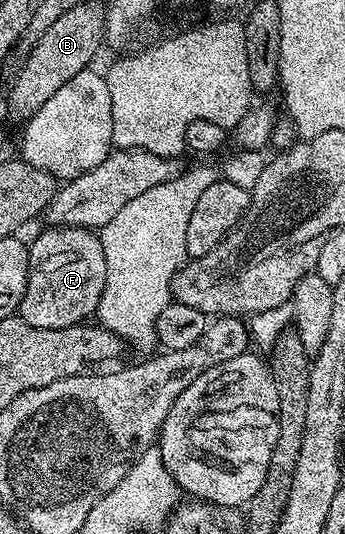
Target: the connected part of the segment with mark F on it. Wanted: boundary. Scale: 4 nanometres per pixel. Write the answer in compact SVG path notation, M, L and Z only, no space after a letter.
M45 226L45 231L28 248L26 293L18 308L19 318L38 329L66 329L83 324L95 316L102 289L106 289L106 253L95 230L87 227Z

